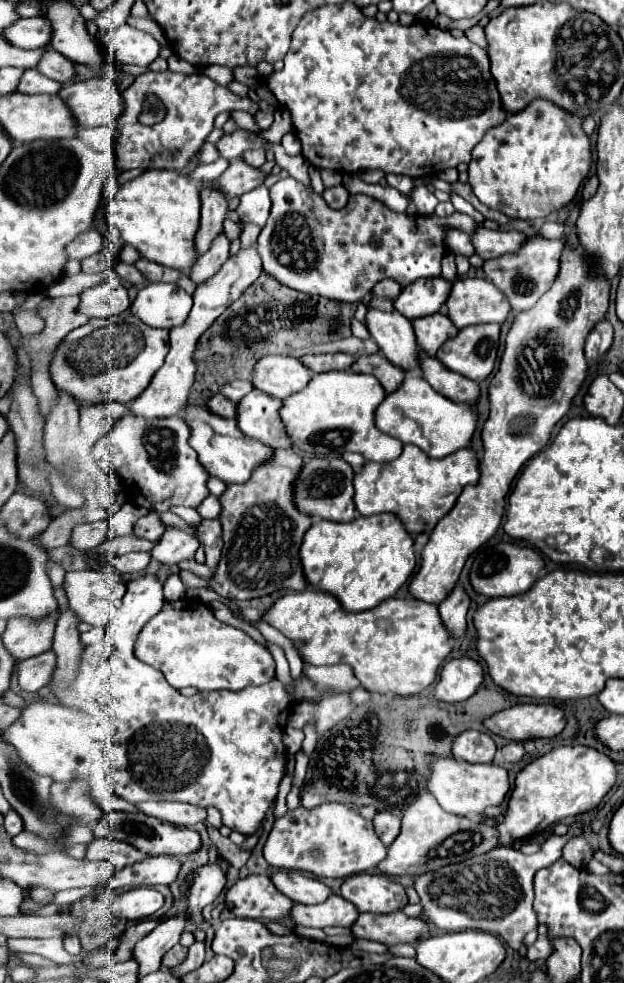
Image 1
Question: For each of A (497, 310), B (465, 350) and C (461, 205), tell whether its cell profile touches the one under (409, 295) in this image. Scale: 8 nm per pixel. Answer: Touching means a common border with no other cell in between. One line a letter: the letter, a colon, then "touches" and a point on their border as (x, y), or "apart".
A: touches (447, 296)
B: apart
C: apart

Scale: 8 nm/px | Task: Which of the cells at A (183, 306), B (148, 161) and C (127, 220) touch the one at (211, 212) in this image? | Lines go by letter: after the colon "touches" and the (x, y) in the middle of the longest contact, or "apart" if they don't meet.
A: apart
B: apart
C: touches (199, 222)

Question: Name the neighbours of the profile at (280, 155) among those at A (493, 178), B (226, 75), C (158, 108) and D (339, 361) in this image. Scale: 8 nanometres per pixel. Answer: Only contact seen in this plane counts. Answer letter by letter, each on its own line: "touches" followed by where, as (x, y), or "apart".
A: apart
B: apart
C: apart
D: apart

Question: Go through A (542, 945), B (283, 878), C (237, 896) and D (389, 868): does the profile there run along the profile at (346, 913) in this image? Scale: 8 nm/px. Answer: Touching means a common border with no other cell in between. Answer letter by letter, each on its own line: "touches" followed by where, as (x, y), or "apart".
A: apart
B: touches (315, 904)
C: touches (290, 912)
D: apart

